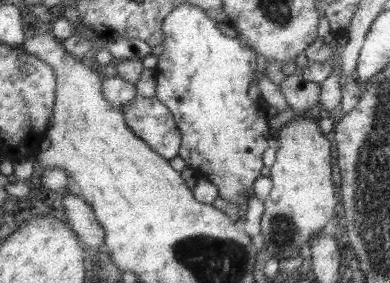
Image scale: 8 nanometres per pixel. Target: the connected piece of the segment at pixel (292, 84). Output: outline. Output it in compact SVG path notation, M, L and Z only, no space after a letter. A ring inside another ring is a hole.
M298 72L285 76L279 83L278 91L287 103L287 107L296 114L317 110L320 85L305 82Z

